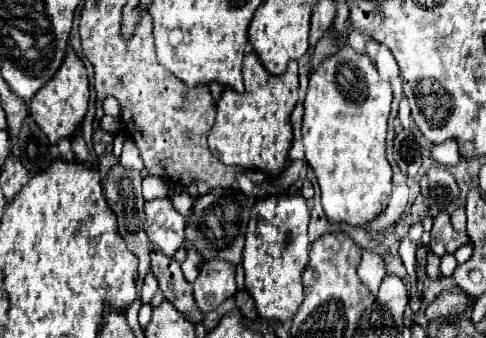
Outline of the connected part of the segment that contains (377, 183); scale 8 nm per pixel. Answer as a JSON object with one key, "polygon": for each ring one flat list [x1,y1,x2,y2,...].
{"polygon":[[349,45,323,61,309,77,301,129,303,147,321,187,321,203,331,223,367,227,383,213,383,205,391,197,391,165,385,155,391,97,391,83,379,77,367,55,355,53]]}

